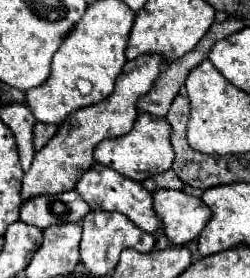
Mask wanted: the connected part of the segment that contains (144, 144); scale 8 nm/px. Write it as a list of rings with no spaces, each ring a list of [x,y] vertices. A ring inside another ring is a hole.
[[[140,113],[132,131],[126,133],[124,137],[104,139],[96,147],[94,159],[106,167],[112,167],[114,171],[122,173],[124,177],[134,179],[134,181],[144,181],[148,177],[164,173],[172,167],[172,161],[174,161],[174,151],[170,145],[170,123],[164,117]]]

